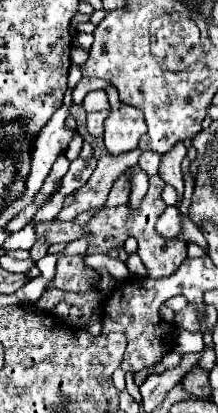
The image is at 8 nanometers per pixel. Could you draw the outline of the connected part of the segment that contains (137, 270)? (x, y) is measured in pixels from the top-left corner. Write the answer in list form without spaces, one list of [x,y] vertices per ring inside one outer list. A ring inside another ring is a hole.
[[[137,253],[131,255],[129,259],[127,259],[127,269],[129,269],[129,273],[131,276],[138,276],[146,277],[147,276],[147,269],[143,264],[143,261],[139,259]]]

